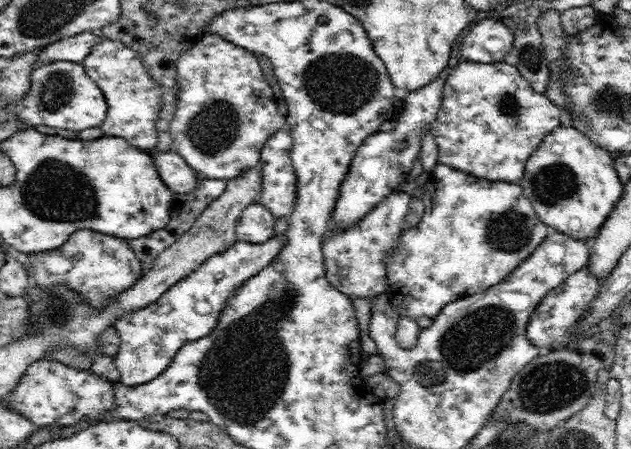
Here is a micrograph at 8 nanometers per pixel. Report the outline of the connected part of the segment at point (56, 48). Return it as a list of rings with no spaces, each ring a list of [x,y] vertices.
[[[91,32],[78,33],[73,37],[64,37],[55,43],[46,45],[39,52],[32,69],[55,61],[72,61],[82,63],[104,36]]]

